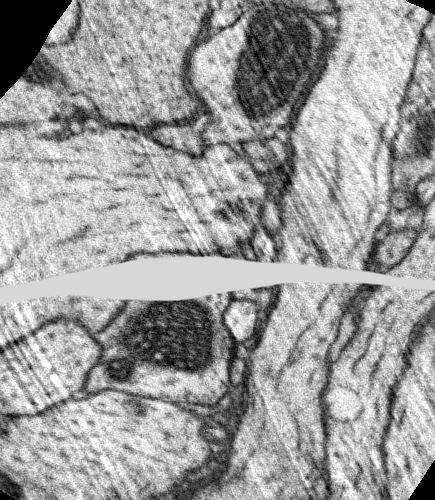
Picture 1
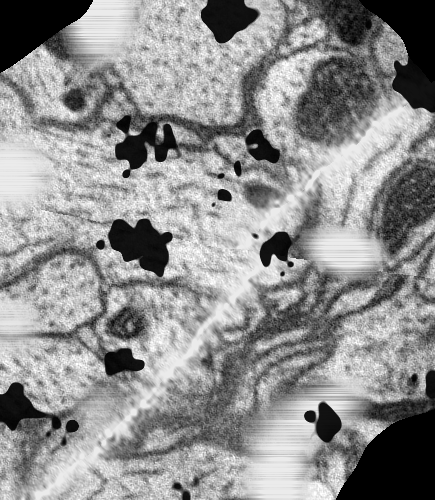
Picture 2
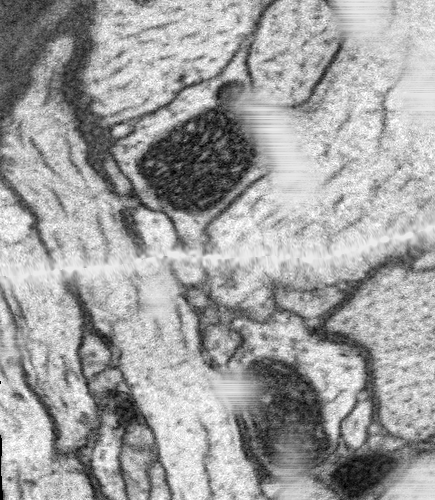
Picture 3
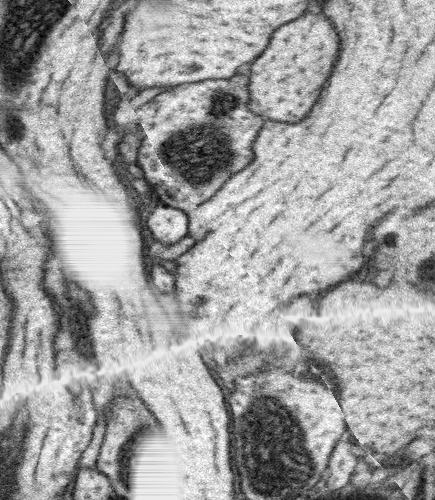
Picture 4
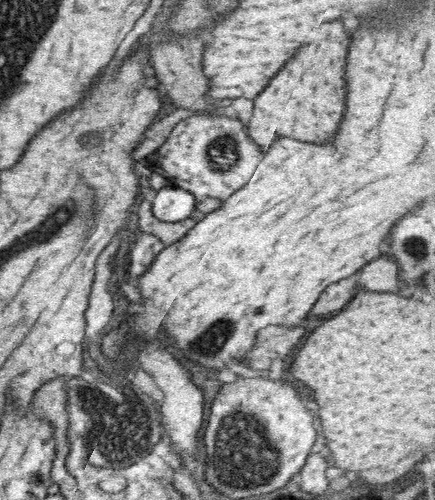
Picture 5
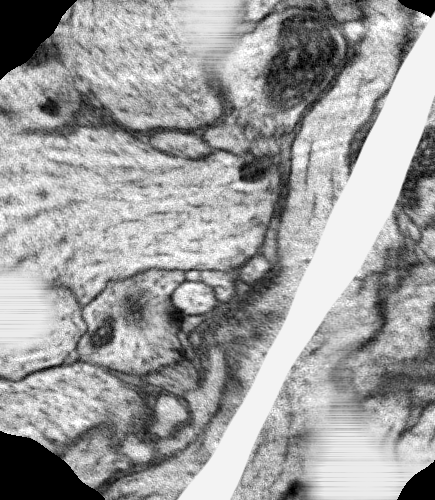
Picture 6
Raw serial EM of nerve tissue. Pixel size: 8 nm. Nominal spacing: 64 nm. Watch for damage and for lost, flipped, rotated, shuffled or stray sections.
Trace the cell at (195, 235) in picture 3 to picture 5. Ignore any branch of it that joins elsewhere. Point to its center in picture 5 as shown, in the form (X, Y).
(211, 157)

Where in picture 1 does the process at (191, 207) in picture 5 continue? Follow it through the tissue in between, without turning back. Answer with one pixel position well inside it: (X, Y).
(240, 318)

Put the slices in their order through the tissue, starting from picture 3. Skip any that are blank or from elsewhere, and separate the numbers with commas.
3, 1, 4, 6, 2, 5

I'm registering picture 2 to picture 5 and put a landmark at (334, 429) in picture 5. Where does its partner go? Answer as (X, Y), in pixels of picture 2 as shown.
(269, 45)

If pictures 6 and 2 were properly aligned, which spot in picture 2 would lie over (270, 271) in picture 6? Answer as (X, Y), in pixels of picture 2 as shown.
(300, 296)

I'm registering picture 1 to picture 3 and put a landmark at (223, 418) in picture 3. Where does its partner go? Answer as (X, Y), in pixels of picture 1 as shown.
(316, 107)

